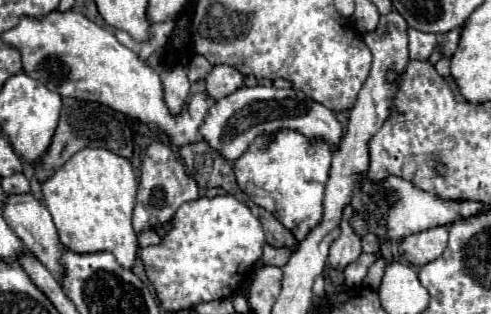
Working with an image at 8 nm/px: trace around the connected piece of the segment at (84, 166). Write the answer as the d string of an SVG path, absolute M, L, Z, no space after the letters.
M85 147L85 149L77 151L59 171L55 171L55 175L51 179L47 179L43 183L43 201L53 217L61 243L75 253L109 251L117 257L119 265L125 269L131 269L135 265L137 249L139 249L137 235L131 225L135 193L137 193L137 179L135 179L131 163L107 149L93 149L93 147Z

